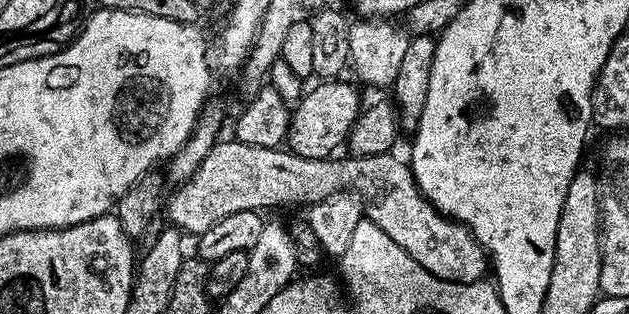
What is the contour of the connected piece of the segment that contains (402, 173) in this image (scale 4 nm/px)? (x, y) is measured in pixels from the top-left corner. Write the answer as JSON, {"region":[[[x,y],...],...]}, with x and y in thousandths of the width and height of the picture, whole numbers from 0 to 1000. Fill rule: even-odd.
{"region":[[[364,439],[358,452],[345,452],[334,478],[334,490],[328,490],[328,503],[321,503],[321,529],[315,529],[315,541],[308,541],[308,554],[300,573],[293,576],[278,602],[280,615],[269,621],[264,637],[264,682],[267,669],[266,710],[275,726],[286,729],[288,742],[299,745],[307,739],[307,755],[315,758],[328,732],[334,732],[334,720],[340,720],[340,707],[353,707],[353,694],[366,694],[366,682],[378,682],[385,669],[397,669],[405,675],[409,669],[421,669],[420,662],[445,662],[450,650],[483,650],[482,656],[494,656],[512,643],[518,631],[525,631],[533,611],[552,611],[555,605],[566,615],[572,627],[579,656],[579,688],[588,707],[595,707],[595,720],[601,720],[601,732],[607,732],[610,745],[620,745],[620,758],[626,758],[626,771],[633,771],[633,783],[639,783],[639,796],[645,796],[649,809],[668,847],[676,854],[684,873],[690,873],[700,892],[719,892],[723,904],[754,904],[771,889],[769,876],[777,876],[779,866],[779,818],[769,799],[769,787],[758,771],[754,745],[741,723],[739,713],[730,713],[728,704],[715,697],[714,688],[704,688],[693,659],[682,643],[677,627],[668,611],[666,592],[661,586],[661,570],[655,551],[653,532],[647,519],[642,522],[623,484],[609,484],[599,497],[560,497],[553,510],[534,510],[541,503],[523,503],[520,510],[501,510],[499,503],[480,503],[474,490],[453,478],[450,468],[424,471],[423,465],[391,465],[385,449],[374,439]]]}

